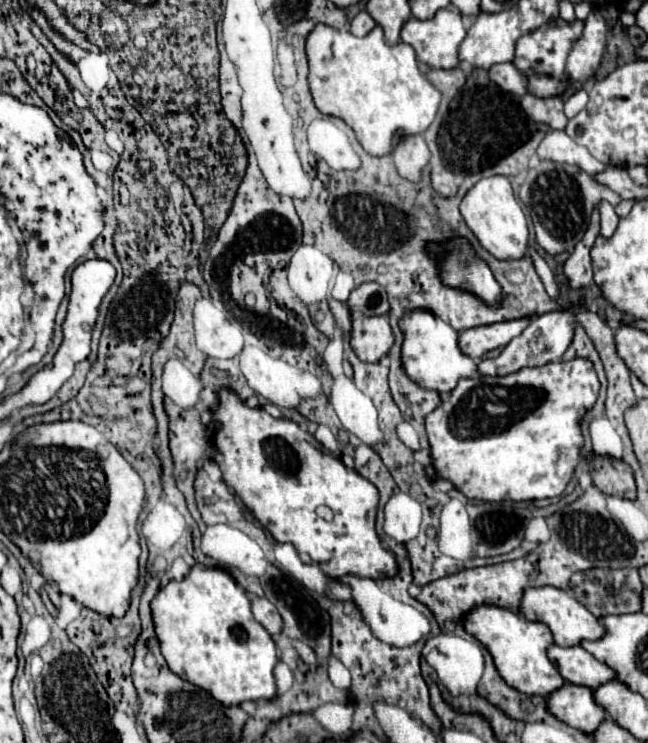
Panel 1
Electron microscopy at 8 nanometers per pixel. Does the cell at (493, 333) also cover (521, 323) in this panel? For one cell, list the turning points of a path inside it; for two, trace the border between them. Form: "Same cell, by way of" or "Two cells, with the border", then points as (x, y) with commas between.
Same cell, by way of (507, 330)

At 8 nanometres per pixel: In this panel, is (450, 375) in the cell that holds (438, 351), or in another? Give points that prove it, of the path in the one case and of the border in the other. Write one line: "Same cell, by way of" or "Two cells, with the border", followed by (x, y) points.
Same cell, by way of (443, 363)

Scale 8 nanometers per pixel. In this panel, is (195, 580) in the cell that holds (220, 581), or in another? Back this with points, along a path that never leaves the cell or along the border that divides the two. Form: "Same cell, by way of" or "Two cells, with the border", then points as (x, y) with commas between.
Same cell, by way of (208, 576)

